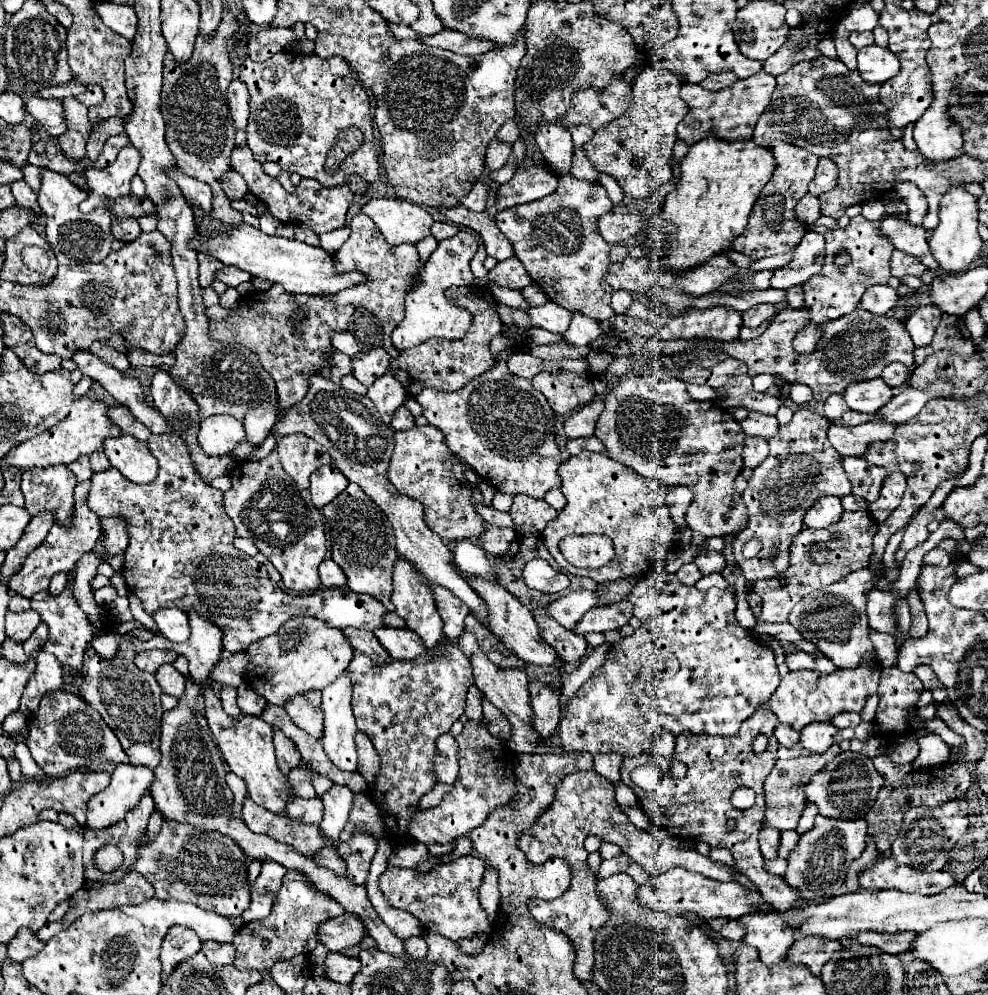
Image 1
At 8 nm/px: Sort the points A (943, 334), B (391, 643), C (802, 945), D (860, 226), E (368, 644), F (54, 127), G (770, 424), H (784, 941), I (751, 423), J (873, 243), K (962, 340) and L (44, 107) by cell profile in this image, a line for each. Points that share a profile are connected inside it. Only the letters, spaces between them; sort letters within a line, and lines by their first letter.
A K
B
C
D J
E
F L
G I
H

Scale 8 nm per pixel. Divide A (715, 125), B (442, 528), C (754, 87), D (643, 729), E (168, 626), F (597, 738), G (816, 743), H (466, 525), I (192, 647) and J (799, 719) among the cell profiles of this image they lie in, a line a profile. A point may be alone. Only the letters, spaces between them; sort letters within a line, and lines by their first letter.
A C
B H
D F
E
G
I
J

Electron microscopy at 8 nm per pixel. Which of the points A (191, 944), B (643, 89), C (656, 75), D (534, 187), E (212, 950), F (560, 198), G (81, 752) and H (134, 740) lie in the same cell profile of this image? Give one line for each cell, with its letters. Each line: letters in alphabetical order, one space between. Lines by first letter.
A
B C
D
E
F
G
H

